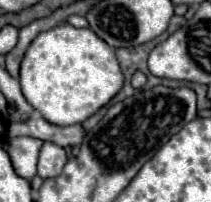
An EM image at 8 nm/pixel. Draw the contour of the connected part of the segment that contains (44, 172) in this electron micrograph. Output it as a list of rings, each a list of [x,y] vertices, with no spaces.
[[[45,142],[41,148],[37,174],[41,178],[55,178],[61,174],[65,162],[67,162],[67,152],[61,146],[53,146],[53,142]]]

